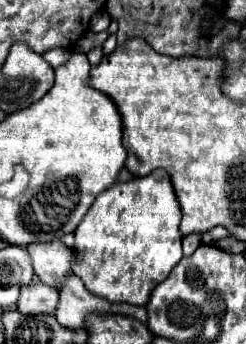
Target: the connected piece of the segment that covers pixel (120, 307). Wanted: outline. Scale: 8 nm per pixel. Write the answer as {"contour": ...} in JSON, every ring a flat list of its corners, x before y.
{"contour":[[71,274,67,282,63,282,63,290,59,290,59,306,55,310,55,318,61,326,67,328,81,328,85,326,85,318,91,312,113,312,113,314,123,314,141,322,147,322,147,308,145,306,131,306,131,304,111,304,95,294,91,294,83,282]]}

